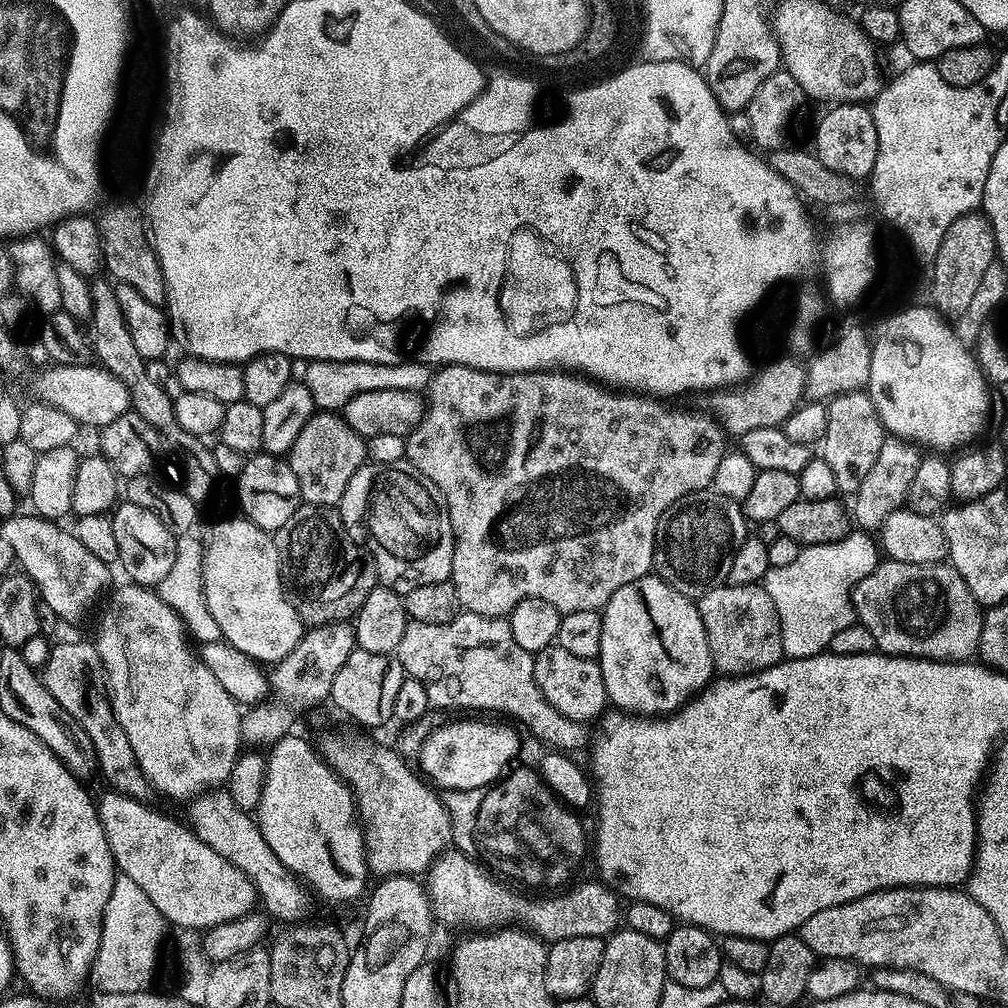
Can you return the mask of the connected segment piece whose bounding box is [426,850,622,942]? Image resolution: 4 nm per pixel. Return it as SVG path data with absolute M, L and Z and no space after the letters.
M455 850L445 851L426 873L428 898L432 901L432 910L439 923L441 920L444 924L478 924L482 930L516 923L530 929L545 942L591 936L607 938L621 927L621 897L609 885L595 883L580 884L577 888L569 887L559 894L545 895L548 896L545 900L527 900L511 892L516 890L505 886L495 875L489 874L471 858Z

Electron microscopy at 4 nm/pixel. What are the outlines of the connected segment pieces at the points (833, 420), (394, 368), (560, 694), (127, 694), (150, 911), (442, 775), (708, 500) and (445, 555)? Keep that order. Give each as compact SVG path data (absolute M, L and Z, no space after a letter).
M845 390L833 395L826 407L828 417L822 455L825 462L834 469L834 479L838 481L837 493L855 494L858 486L862 486L862 478L866 478L870 466L874 466L878 459L878 450L882 450L882 442L886 438L884 423L878 418L874 402L864 390Z
M314 360L307 369L304 381L306 390L310 390L310 398L314 398L317 409L340 410L354 394L362 394L366 390L406 390L420 392L427 389L430 379L430 368L427 364L409 362L407 364L375 364L374 362L358 362L357 360Z
M557 643L535 653L534 682L538 682L538 690L542 690L546 702L550 702L550 706L554 706L554 710L558 710L558 714L568 720L599 721L610 704L599 663L590 658L577 658L576 655L562 650L562 646Z
M124 582L124 585L109 598L108 605L105 606L104 613L100 616L100 629L96 632L94 643L96 653L100 656L100 668L102 673L104 672L105 680L103 683L106 685L108 701L112 704L112 713L118 726L122 726L122 734L126 734L126 738L130 742L130 750L134 750L136 765L140 767L140 773L150 785L151 791L153 793L161 792L162 795L169 796L172 800L188 800L191 796L199 798L205 793L227 785L230 770L234 770L234 762L242 751L240 739L241 705L237 704L234 698L230 698L230 694L226 694L226 690L222 690L218 678L214 678L214 674L210 674L210 670L200 659L197 649L191 648L193 645L190 643L190 636L186 631L184 620L179 613L162 600L159 591L143 584Z
M117 875L101 920L98 952L90 973L91 983L96 983L99 991L110 994L145 991L151 985L148 983L156 970L156 947L160 944L164 928L164 915L146 894L142 894L142 886L138 886L134 878Z
M480 718L461 720L464 721L435 727L418 757L423 775L443 791L477 789L478 786L492 784L514 762L512 760L520 748L515 727L512 729L504 724L482 722Z
M711 490L690 492L670 505L664 513L664 519L660 521L660 530L656 533L656 553L652 559L655 575L661 576L670 586L674 586L678 594L689 596L694 602L699 601L700 597L710 594L710 590L728 583L734 554L738 554L738 546L742 546L749 534L749 521L737 501Z
M366 462L350 478L346 494L342 494L338 505L340 521L348 535L353 538L364 536L363 543L376 564L379 583L385 588L392 588L401 594L415 590L418 586L430 586L430 582L442 582L452 574L452 559L456 549L456 539L452 533L450 514L446 498L426 474L407 463L374 464Z

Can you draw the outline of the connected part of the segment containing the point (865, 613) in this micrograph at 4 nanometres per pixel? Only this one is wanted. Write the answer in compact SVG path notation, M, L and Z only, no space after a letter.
M881 559L876 568L870 570L870 574L866 574L866 578L862 578L853 586L852 610L855 619L862 626L866 626L870 634L874 634L877 649L890 656L915 656L917 660L968 662L980 651L984 621L982 606L974 598L974 594L970 594L958 570L948 562L915 564Z

